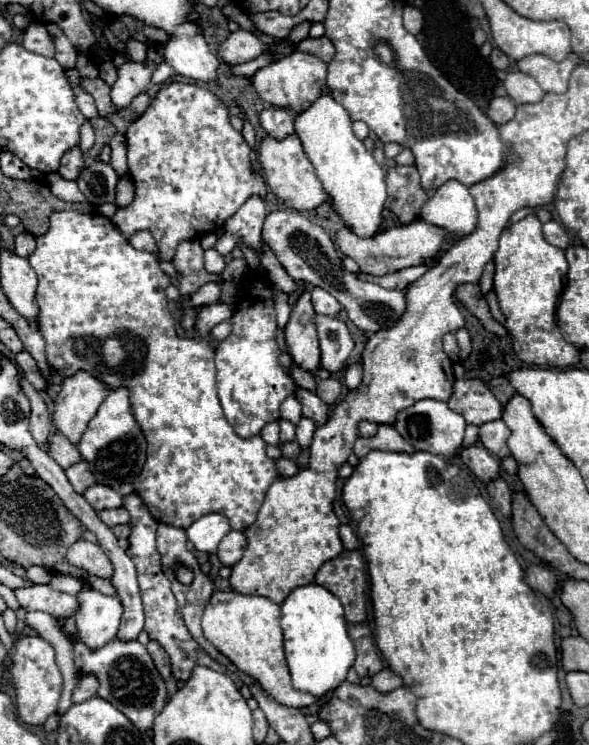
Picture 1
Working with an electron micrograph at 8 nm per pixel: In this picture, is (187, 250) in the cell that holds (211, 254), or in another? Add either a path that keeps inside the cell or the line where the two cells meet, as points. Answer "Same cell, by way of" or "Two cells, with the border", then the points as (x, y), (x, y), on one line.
Two cells, with the border (205, 250), (204, 267), (206, 268), (206, 271), (208, 271), (208, 273), (211, 274), (221, 274)

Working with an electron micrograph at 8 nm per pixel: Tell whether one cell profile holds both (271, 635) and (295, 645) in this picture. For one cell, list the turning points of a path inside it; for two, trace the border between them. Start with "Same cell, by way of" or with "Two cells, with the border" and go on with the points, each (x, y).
Two cells, with the border (281, 606), (281, 626), (283, 629), (285, 658), (290, 670), (293, 686), (298, 691), (309, 693), (318, 698)

